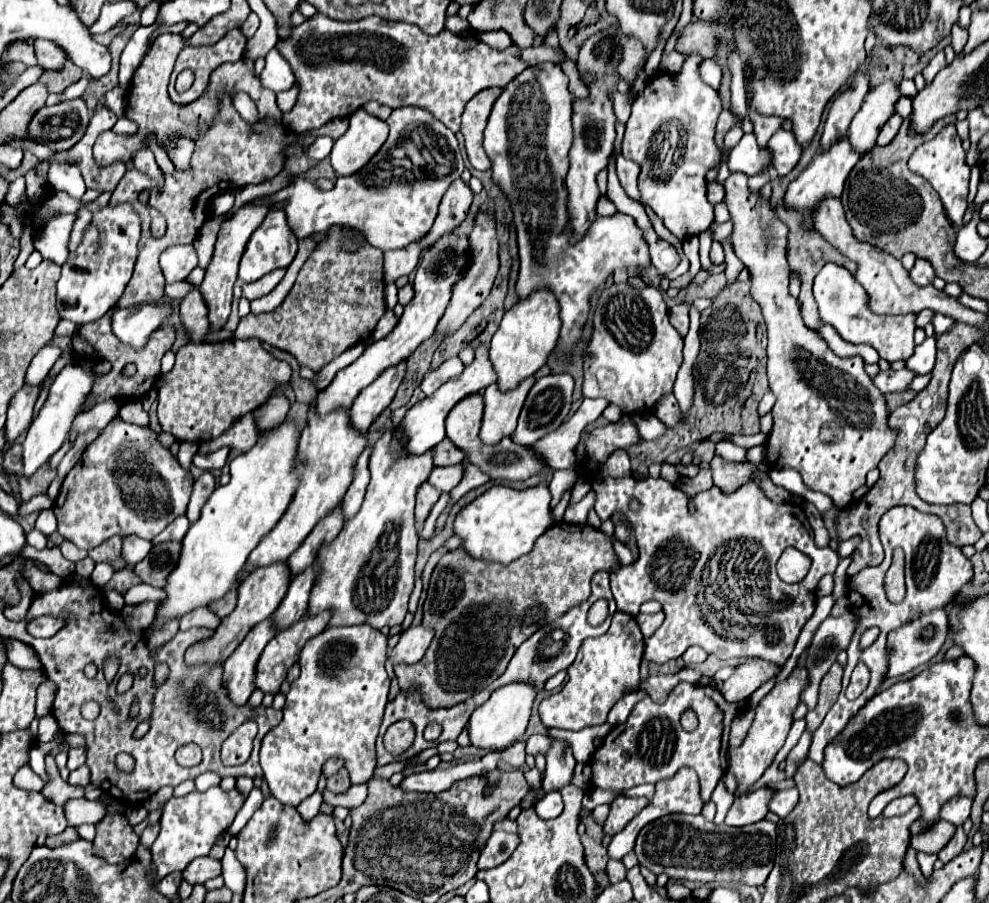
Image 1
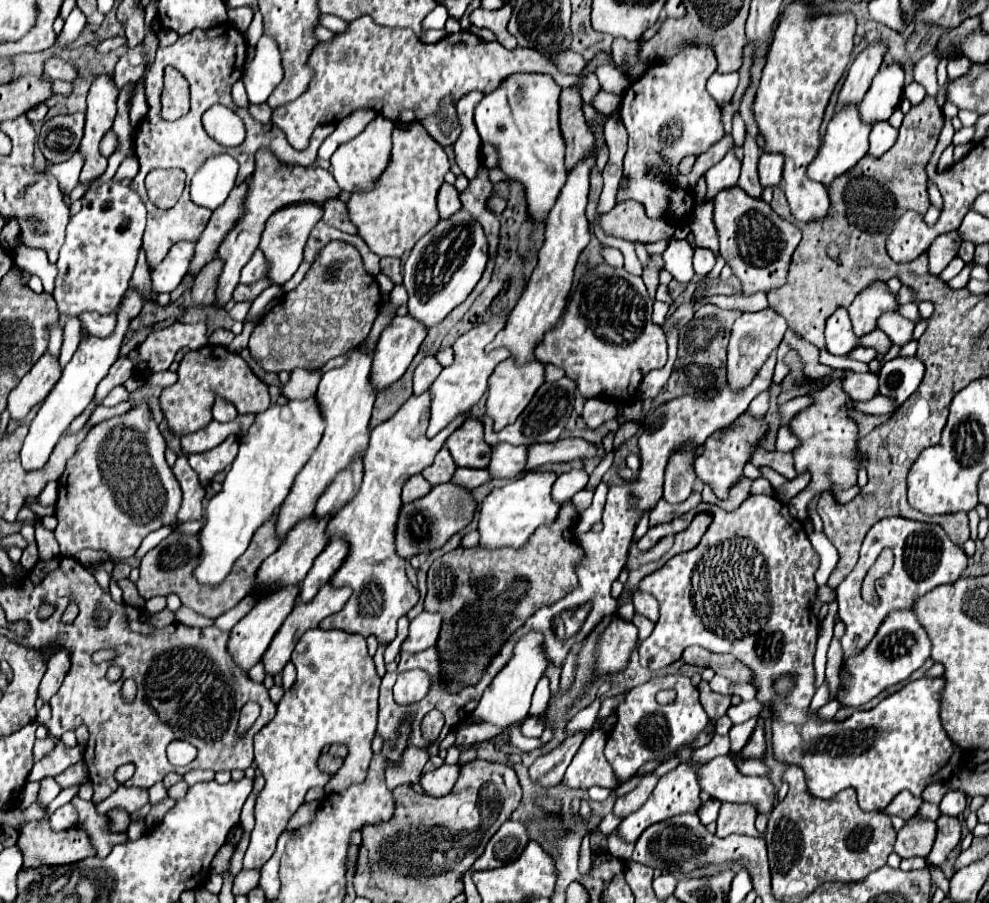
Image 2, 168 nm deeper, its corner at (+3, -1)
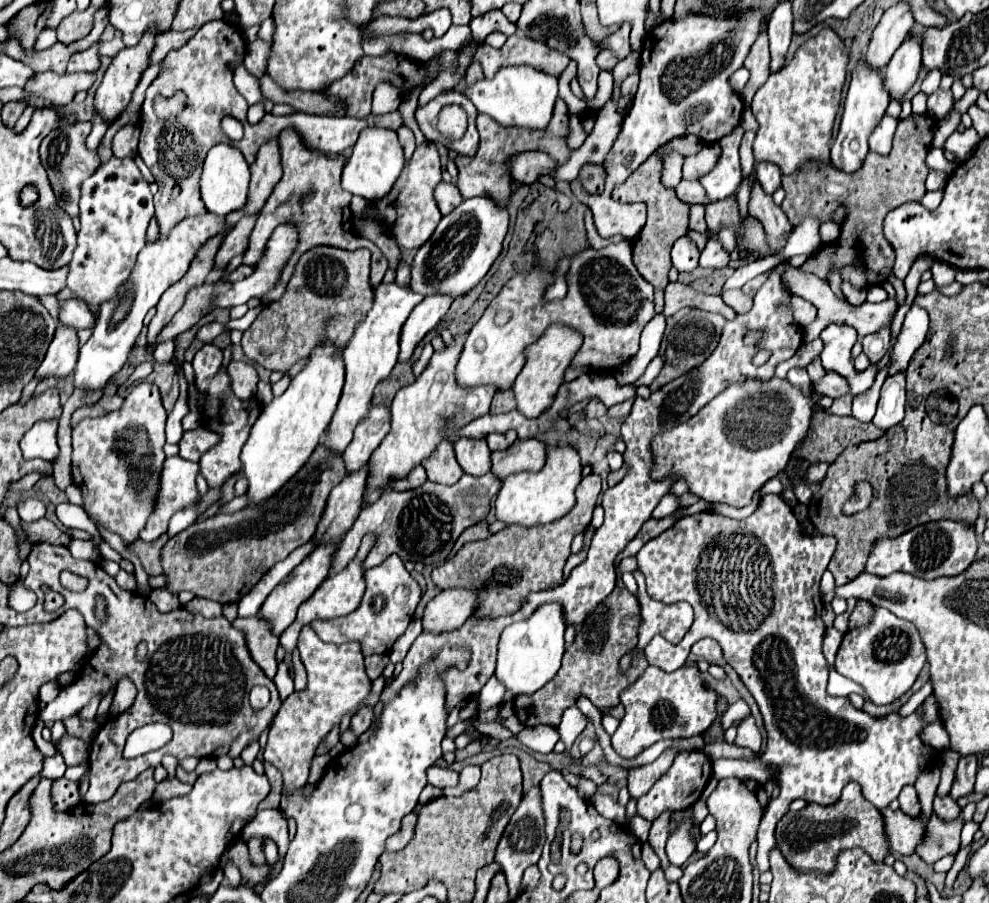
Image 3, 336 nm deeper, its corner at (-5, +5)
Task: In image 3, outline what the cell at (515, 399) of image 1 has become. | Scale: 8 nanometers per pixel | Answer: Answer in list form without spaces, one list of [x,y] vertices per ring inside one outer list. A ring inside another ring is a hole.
[[[552,324],[544,330],[542,338],[538,342],[534,342],[530,348],[526,348],[526,366],[522,368],[520,376],[514,382],[514,394],[516,394],[516,402],[518,402],[518,410],[526,416],[526,418],[536,418],[542,412],[546,412],[546,408],[550,408],[550,402],[554,400],[558,386],[564,382],[564,372],[570,366],[572,358],[576,356],[576,352],[582,346],[582,334],[572,330],[566,324]]]

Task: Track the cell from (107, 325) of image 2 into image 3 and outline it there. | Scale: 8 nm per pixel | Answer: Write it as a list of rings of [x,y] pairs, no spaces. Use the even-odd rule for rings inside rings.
[[[60,300],[58,318],[64,326],[72,326],[76,330],[94,326],[94,316],[82,300]]]

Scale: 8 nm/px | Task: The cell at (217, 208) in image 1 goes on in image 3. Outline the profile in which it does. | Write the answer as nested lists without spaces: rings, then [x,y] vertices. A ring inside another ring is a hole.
[[[216,144],[206,156],[200,178],[202,200],[206,204],[206,210],[210,210],[216,216],[228,216],[230,212],[244,210],[248,202],[248,182],[250,182],[250,170],[246,160],[242,160],[242,152],[238,152],[230,144]]]

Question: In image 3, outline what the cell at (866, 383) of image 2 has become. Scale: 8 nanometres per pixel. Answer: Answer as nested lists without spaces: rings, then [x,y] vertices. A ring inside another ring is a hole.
[[[828,372],[818,384],[810,386],[812,396],[804,394],[798,386],[792,386],[786,378],[770,378],[770,380],[758,380],[750,378],[744,382],[736,382],[728,386],[722,394],[718,394],[710,404],[706,404],[698,414],[694,414],[688,422],[682,422],[670,430],[664,430],[656,434],[650,442],[652,452],[652,480],[686,480],[688,492],[696,494],[698,498],[714,504],[728,504],[734,508],[748,506],[752,502],[752,496],[756,490],[760,490],[768,480],[778,476],[794,448],[806,438],[810,428],[810,418],[814,414],[816,404],[822,396],[838,398],[842,394],[850,392],[850,384],[842,376],[834,376],[834,372]]]

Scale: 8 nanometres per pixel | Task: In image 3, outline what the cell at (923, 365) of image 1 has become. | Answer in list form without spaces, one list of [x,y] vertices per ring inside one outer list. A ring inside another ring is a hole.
[[[902,374],[896,376],[894,380],[884,382],[872,424],[884,432],[900,424],[904,418],[904,404],[906,404],[906,380]]]

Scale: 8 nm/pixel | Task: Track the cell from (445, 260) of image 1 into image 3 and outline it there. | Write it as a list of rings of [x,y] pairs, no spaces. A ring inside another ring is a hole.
[[[480,196],[464,200],[452,214],[444,216],[434,230],[432,238],[418,250],[412,262],[412,282],[410,286],[430,296],[434,292],[450,292],[458,298],[474,288],[484,274],[490,270],[494,260],[502,250],[502,240],[506,238],[510,224],[510,214],[506,206],[496,204],[492,198]]]

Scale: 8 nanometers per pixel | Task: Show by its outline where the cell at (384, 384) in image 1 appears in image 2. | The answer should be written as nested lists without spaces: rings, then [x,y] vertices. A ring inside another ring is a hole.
[[[410,316],[392,318],[392,322],[384,328],[374,352],[370,382],[376,394],[404,376],[424,336],[426,328],[420,322],[414,322],[414,318]]]

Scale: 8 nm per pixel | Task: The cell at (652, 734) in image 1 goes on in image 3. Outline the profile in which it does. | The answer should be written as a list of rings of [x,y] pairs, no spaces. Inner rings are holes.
[[[648,666],[644,674],[632,682],[622,694],[620,702],[626,708],[620,726],[612,734],[610,742],[618,756],[636,758],[646,746],[662,738],[688,738],[704,734],[716,720],[718,692],[714,692],[702,678],[698,668],[682,666],[676,672],[662,672],[654,666]]]

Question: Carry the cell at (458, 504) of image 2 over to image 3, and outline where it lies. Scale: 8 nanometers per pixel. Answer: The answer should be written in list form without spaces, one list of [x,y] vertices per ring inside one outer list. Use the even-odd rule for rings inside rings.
[[[488,472],[484,476],[462,476],[462,480],[454,486],[442,486],[434,482],[424,482],[420,488],[408,492],[394,492],[388,490],[380,496],[380,500],[372,506],[366,506],[360,516],[356,518],[354,526],[342,538],[330,574],[336,574],[346,568],[346,564],[356,556],[360,542],[366,534],[376,534],[378,544],[370,550],[370,556],[364,562],[364,568],[374,568],[382,564],[388,556],[398,554],[404,562],[422,562],[428,564],[442,564],[446,562],[456,538],[470,526],[482,522],[490,510],[490,500],[502,488],[502,480]],[[398,524],[398,532],[396,532]]]

